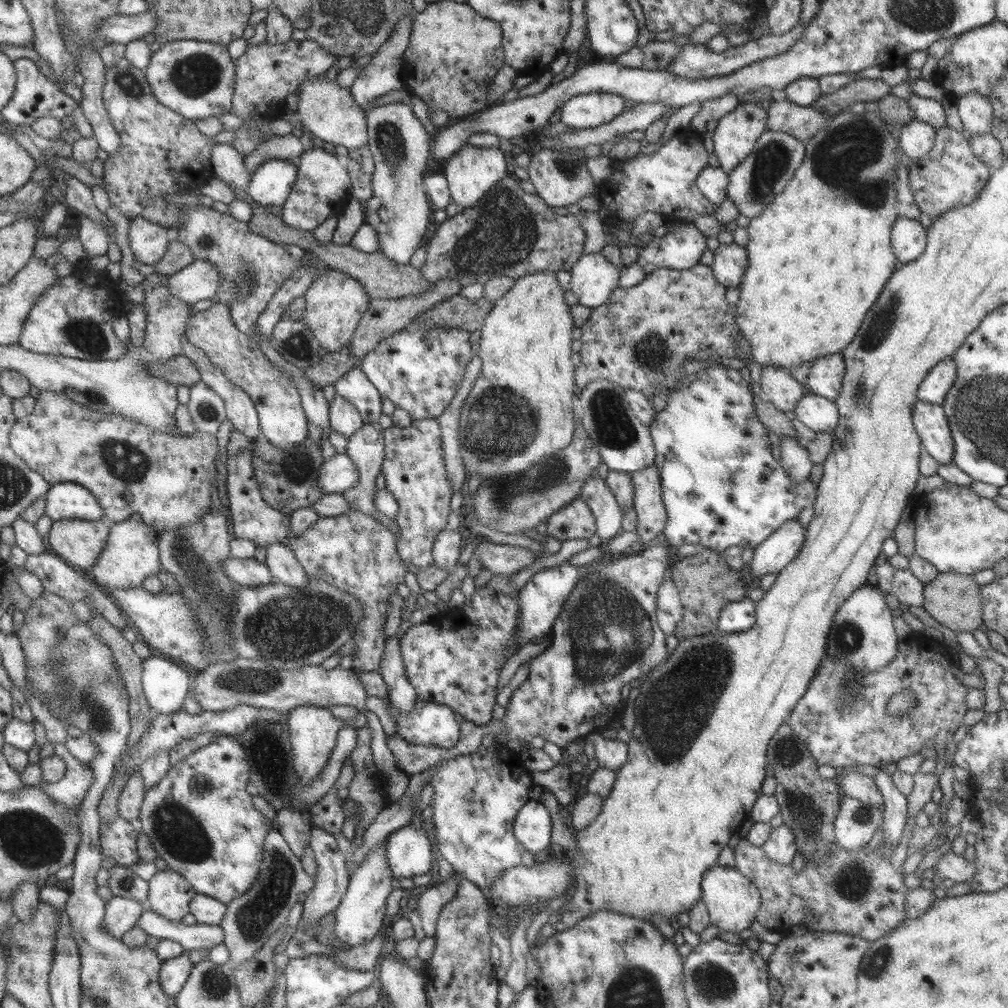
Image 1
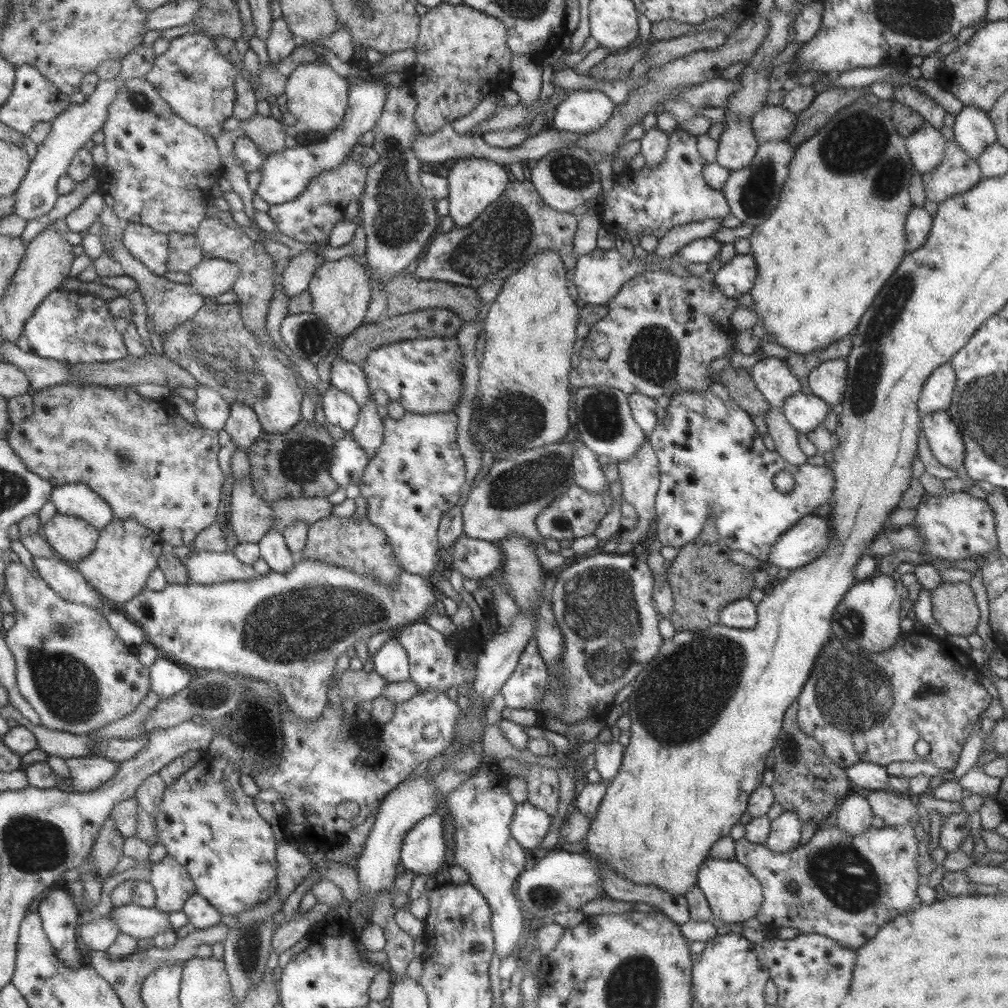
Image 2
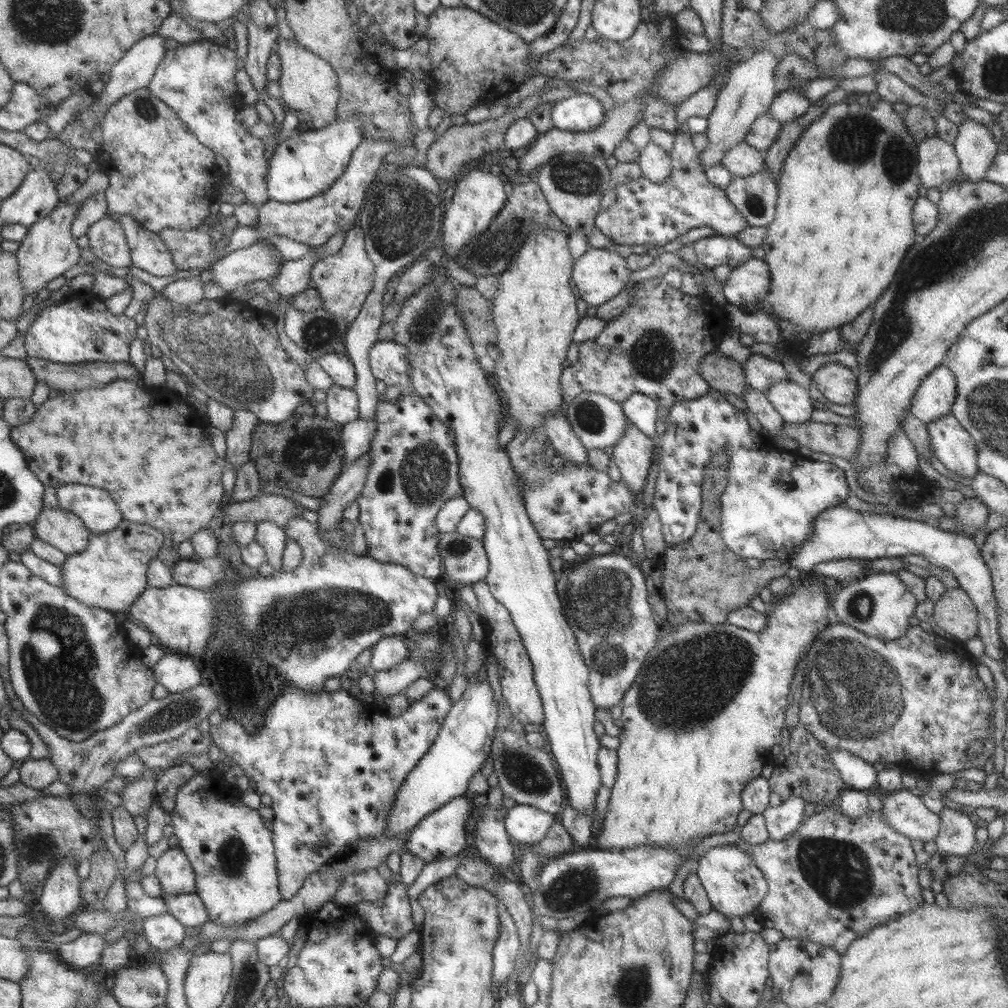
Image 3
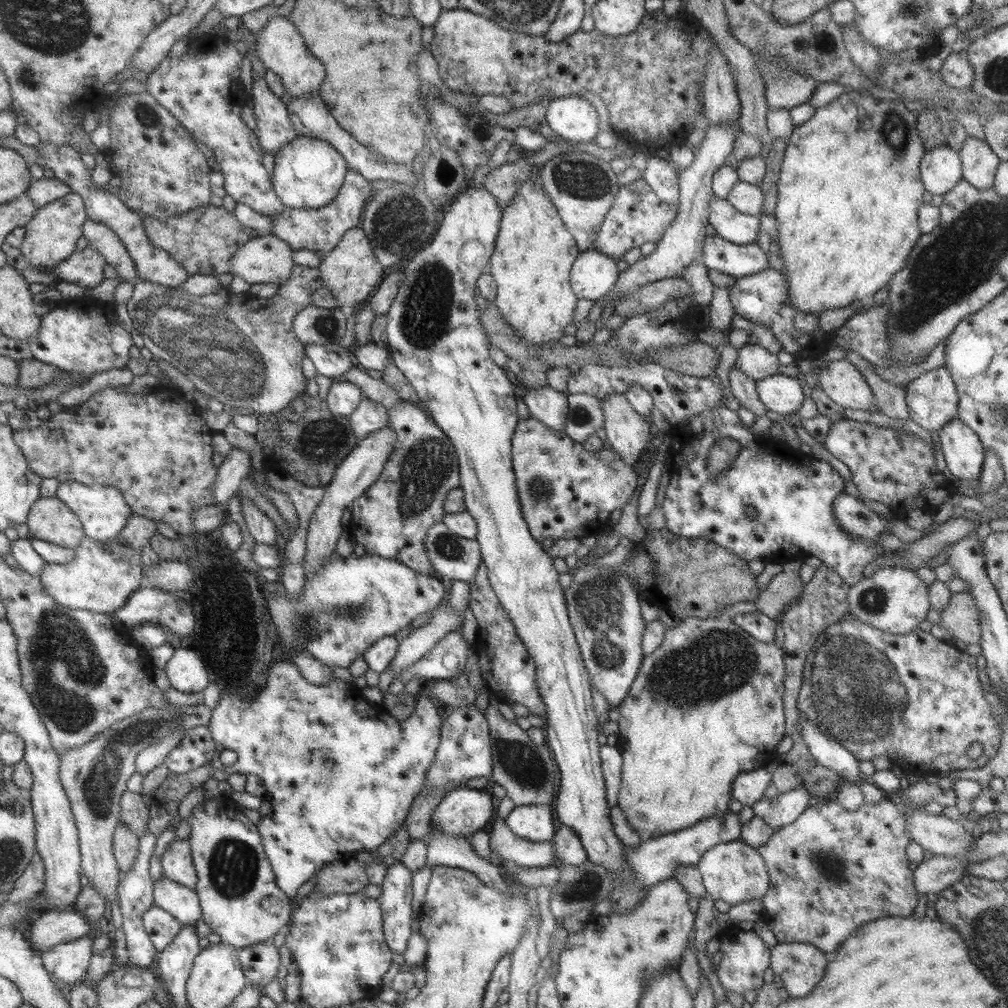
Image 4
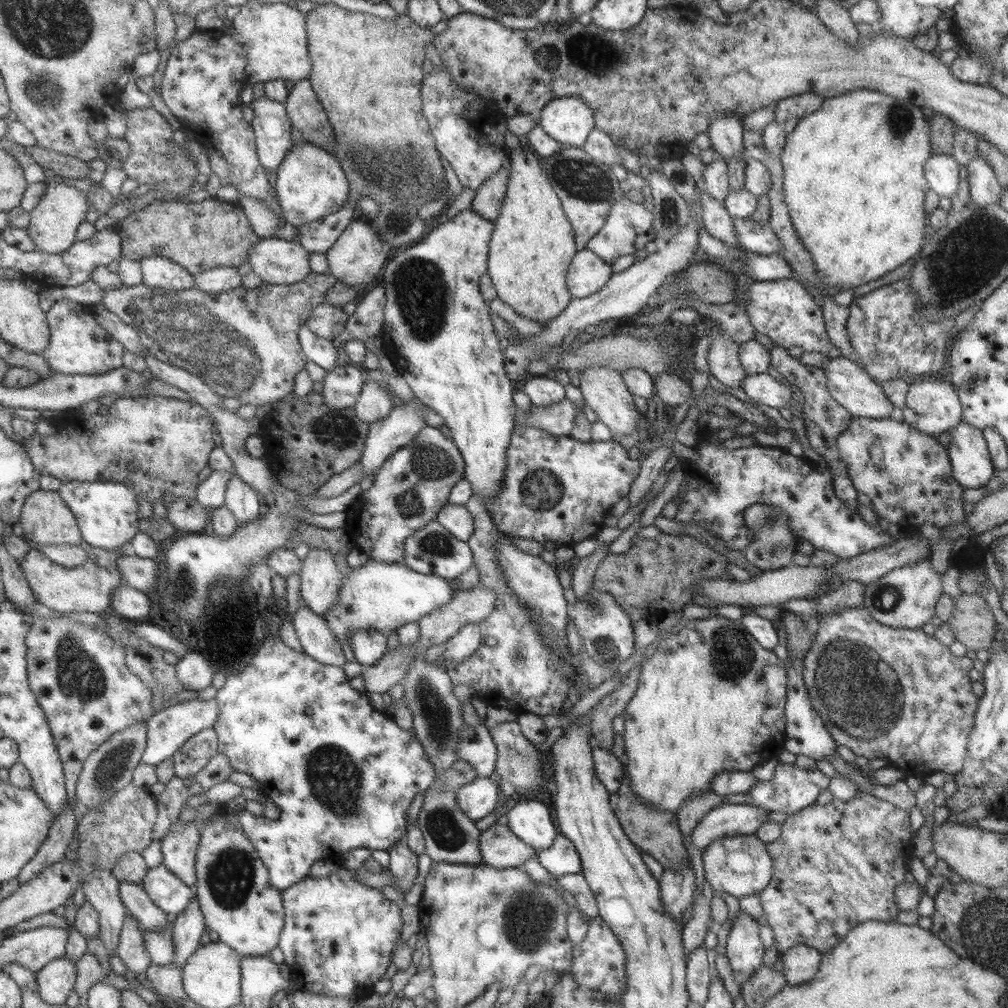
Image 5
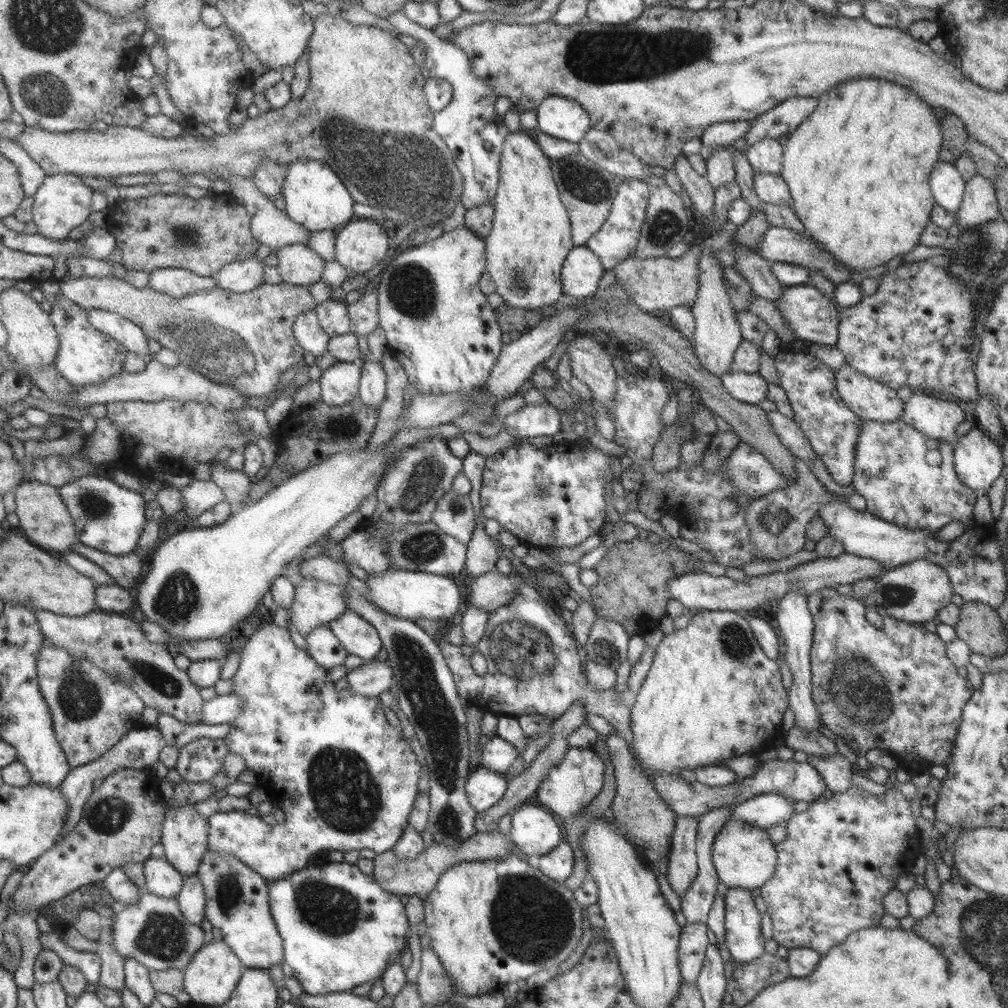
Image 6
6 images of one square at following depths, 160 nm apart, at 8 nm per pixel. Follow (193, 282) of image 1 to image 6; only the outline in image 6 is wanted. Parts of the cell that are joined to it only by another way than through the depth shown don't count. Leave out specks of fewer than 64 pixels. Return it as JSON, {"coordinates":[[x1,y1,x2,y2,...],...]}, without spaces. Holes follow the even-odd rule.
{"coordinates":[[289,244,273,250,282,282,295,286,310,286,320,280,324,260,304,244]]}

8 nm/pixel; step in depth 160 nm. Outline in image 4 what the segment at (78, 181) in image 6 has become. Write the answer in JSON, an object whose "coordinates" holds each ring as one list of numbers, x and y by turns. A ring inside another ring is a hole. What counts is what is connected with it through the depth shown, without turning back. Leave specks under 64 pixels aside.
{"coordinates":[[69,191,33,213,24,226,20,253,35,270,48,272,56,262,66,259,75,250,75,244,82,235,82,224,87,219,81,195]]}

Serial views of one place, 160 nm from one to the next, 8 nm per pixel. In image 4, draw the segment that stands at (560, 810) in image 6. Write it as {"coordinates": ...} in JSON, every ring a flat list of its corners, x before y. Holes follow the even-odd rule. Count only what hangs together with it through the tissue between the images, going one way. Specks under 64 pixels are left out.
{"coordinates":[[614,742,611,746,606,743,598,748,600,770,605,782,605,800,609,807,617,807,617,795,621,784,621,751]]}

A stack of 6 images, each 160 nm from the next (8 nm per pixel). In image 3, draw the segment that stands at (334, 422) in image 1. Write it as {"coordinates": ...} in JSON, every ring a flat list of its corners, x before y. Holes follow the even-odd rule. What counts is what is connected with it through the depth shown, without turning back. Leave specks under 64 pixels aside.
{"coordinates":[[331,383,324,391,327,417,341,426,358,419,358,398,353,389]]}

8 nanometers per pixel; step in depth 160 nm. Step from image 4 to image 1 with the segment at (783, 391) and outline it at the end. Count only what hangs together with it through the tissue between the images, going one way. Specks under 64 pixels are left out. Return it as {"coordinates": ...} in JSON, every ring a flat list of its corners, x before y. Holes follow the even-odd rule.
{"coordinates":[[813,393,803,395,793,407,797,421,813,432,832,432,838,422,838,408,834,402]]}

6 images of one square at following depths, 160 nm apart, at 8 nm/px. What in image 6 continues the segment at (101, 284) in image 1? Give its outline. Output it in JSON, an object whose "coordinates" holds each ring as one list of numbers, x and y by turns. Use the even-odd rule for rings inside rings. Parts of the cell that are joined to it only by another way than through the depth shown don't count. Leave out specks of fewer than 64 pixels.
{"coordinates":[[47,280,33,284,41,290,43,299,51,303,49,320,58,337,57,357,54,368,73,386,91,386,101,384,122,372,123,360,127,350,107,334,98,332,87,320,86,310,63,297,57,280]]}

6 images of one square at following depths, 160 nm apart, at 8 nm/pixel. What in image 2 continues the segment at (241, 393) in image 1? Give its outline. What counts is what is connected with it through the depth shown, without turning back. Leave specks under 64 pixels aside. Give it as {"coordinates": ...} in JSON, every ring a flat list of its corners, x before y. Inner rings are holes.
{"coordinates":[[231,401,229,415,222,429,231,437,231,442,238,450,247,450,263,434,257,416,244,404]]}

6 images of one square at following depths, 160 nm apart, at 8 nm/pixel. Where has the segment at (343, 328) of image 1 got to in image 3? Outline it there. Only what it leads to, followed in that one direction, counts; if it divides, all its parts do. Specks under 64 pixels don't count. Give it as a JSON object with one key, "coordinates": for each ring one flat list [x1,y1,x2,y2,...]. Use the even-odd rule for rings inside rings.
{"coordinates":[[357,224,351,226,345,233,342,247,335,254,321,257,313,263,310,280,323,302,322,309,343,318,347,324,355,319,374,282,374,266,367,256,361,227]]}

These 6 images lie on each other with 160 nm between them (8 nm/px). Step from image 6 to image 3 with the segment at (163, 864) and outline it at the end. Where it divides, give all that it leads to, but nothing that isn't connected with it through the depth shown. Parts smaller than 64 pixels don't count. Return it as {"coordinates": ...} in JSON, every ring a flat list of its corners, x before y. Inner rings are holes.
{"coordinates":[[175,894,158,897,163,901,167,913,176,918,183,926,199,926,208,920,207,912,197,894]]}

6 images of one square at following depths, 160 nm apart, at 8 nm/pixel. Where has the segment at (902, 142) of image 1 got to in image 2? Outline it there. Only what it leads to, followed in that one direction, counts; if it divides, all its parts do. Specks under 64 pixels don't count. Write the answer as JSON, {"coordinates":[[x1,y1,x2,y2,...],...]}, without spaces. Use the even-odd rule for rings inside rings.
{"coordinates":[[926,123,905,138,905,146,912,166,922,175,939,166,946,140,937,127]]}

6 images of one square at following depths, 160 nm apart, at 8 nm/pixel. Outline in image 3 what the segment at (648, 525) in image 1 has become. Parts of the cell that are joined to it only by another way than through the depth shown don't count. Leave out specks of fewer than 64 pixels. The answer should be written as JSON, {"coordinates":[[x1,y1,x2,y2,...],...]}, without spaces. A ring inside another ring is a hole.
{"coordinates":[[629,421,624,434,612,446,612,460,620,472,621,480,634,494,634,498,647,478,654,445,654,440,639,432]]}

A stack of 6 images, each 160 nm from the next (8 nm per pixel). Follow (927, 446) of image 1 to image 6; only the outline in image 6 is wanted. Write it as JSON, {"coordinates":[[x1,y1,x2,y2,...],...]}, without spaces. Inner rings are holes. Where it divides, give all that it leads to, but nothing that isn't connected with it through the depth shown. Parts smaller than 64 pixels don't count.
{"coordinates":[[972,428,964,436,954,439,953,464,957,478,974,492,983,493,988,490,1004,466,1000,445,1001,442,995,442,977,428]]}

